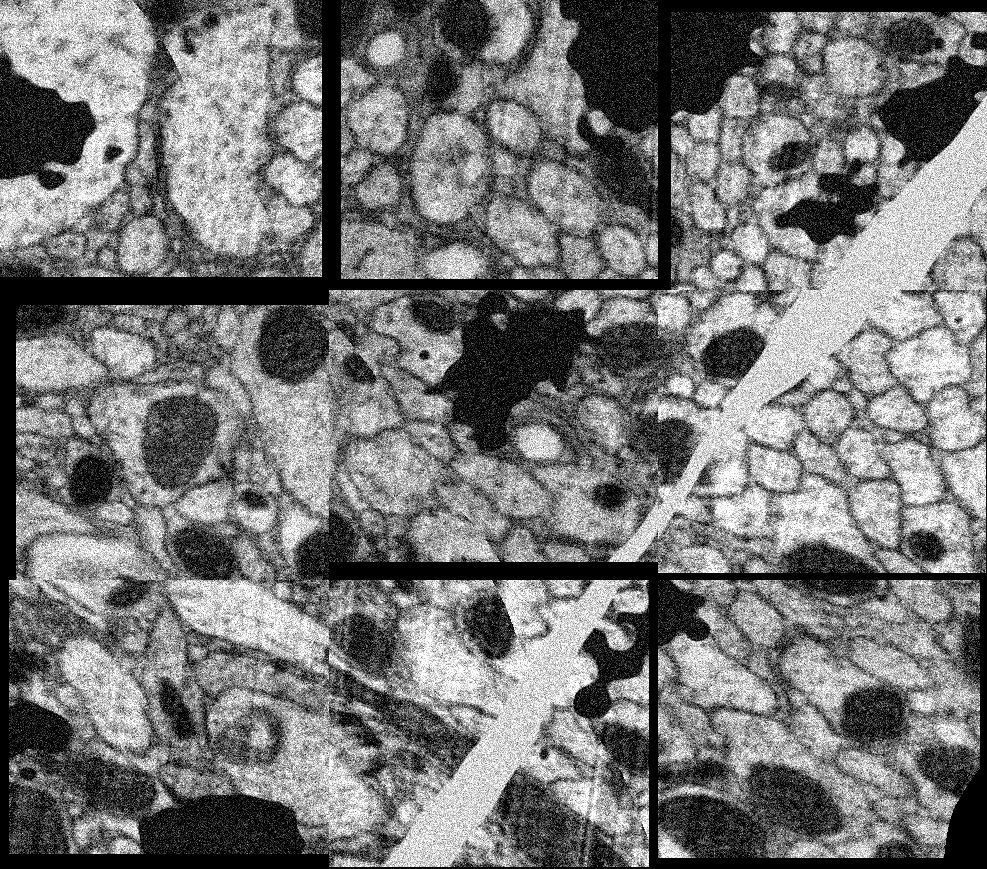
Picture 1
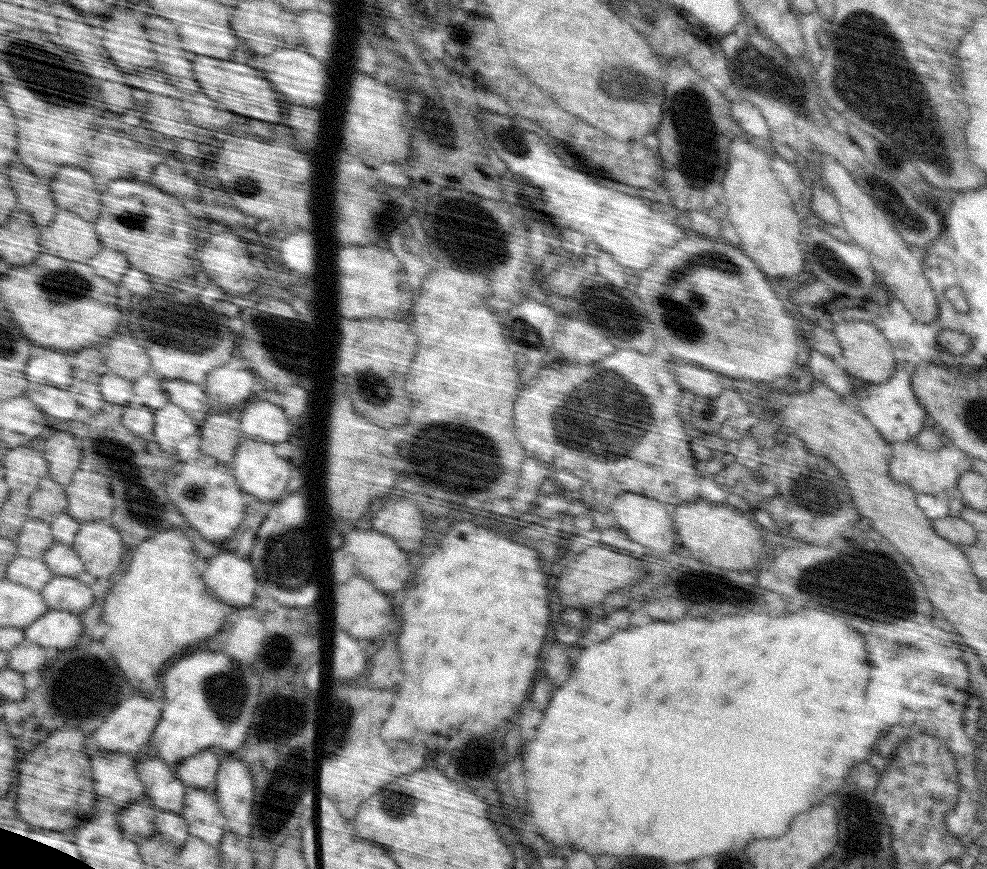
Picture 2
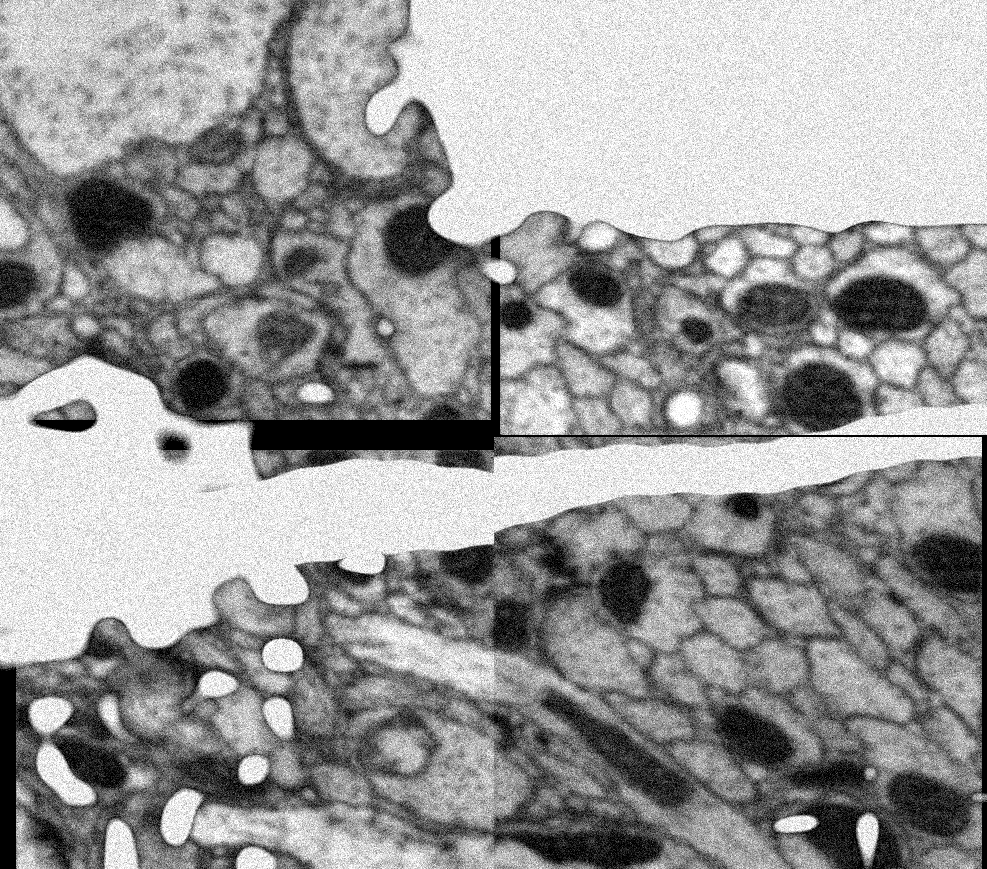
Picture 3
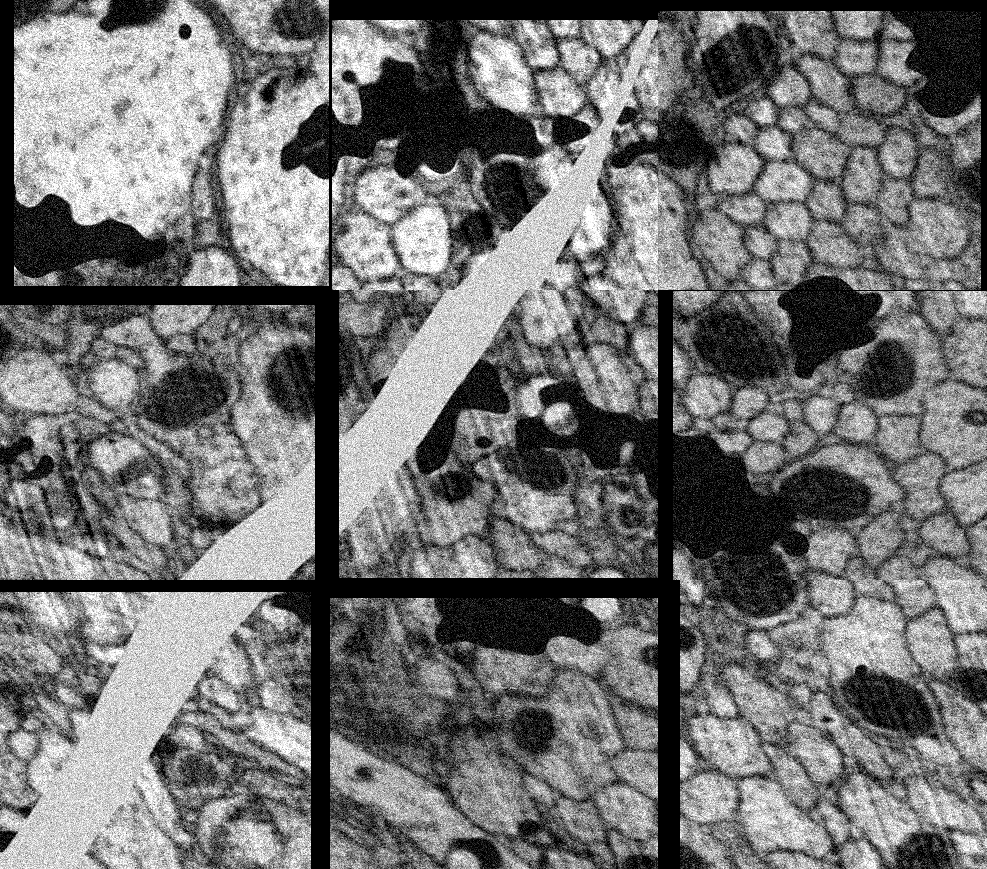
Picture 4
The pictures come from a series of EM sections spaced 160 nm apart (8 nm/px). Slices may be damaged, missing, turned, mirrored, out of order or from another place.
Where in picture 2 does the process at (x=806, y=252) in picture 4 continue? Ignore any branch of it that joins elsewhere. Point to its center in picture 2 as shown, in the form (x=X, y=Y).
(x=35, y=538)

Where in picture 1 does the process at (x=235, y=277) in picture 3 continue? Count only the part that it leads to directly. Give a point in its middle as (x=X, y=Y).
(x=128, y=356)

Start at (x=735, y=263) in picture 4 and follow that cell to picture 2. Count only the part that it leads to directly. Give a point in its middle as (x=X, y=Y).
(x=97, y=542)

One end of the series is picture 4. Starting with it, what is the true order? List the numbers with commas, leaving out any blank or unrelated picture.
4, 3, 1, 2

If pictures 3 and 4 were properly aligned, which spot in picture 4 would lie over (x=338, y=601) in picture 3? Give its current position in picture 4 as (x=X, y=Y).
(x=213, y=679)

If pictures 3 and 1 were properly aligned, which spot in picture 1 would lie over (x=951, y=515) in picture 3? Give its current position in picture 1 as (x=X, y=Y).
(x=834, y=522)

